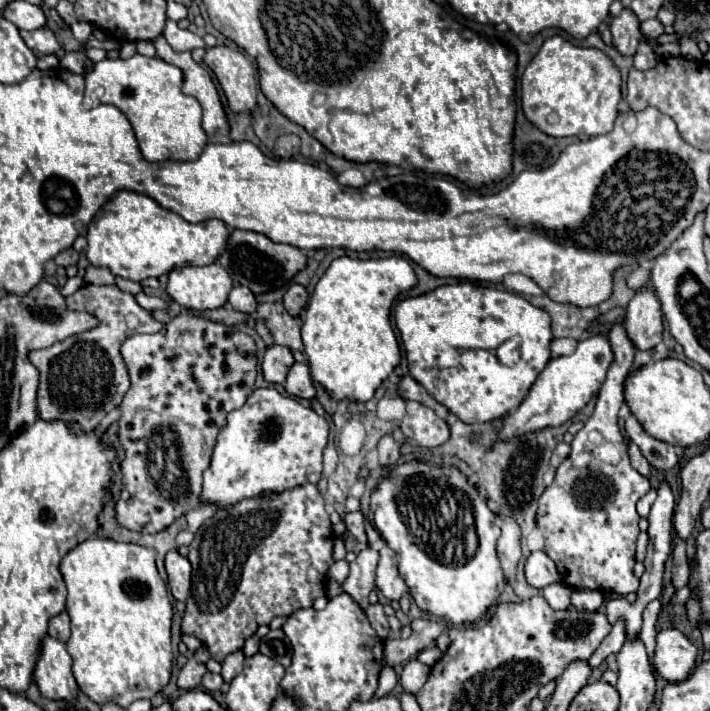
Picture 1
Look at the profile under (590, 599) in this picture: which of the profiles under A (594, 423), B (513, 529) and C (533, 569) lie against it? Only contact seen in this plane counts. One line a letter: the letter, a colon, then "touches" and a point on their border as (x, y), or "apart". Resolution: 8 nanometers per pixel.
A: touches (588, 588)
B: apart
C: apart

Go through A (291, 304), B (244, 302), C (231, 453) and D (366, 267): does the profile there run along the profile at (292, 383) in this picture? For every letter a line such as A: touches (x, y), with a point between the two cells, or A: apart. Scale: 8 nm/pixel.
A: apart
B: apart
C: touches (294, 397)
D: touches (309, 373)

